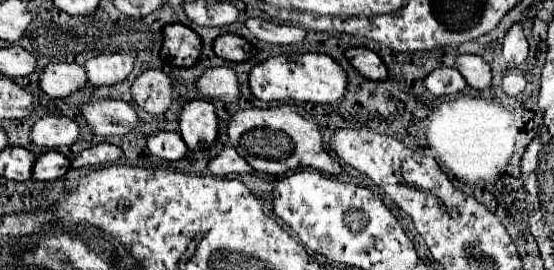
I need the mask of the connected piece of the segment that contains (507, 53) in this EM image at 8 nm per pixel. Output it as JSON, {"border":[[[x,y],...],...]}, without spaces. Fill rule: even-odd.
{"border":[[[514,24],[506,32],[502,54],[510,66],[520,66],[528,58],[528,42],[526,42],[526,36],[524,36],[520,24]]]}

